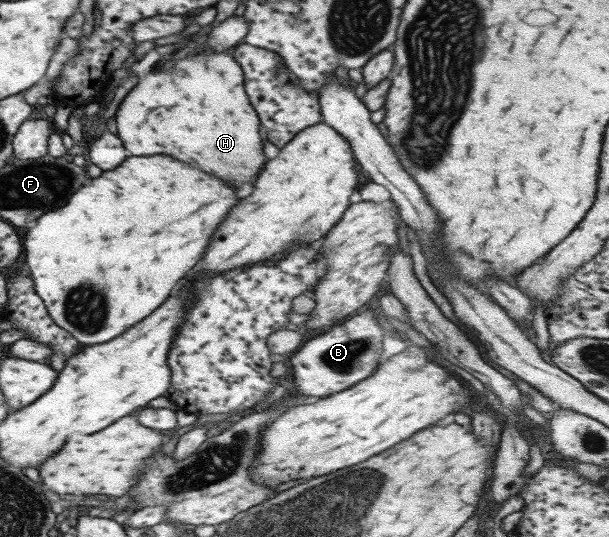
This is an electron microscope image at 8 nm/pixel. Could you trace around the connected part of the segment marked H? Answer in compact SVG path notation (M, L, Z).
M189 41L187 47L159 59L159 65L147 71L139 83L123 97L115 111L119 120L119 139L131 155L165 153L183 163L199 163L205 173L213 173L231 187L249 183L265 163L263 141L259 135L259 121L243 91L240 65L227 53L199 53L203 41Z

